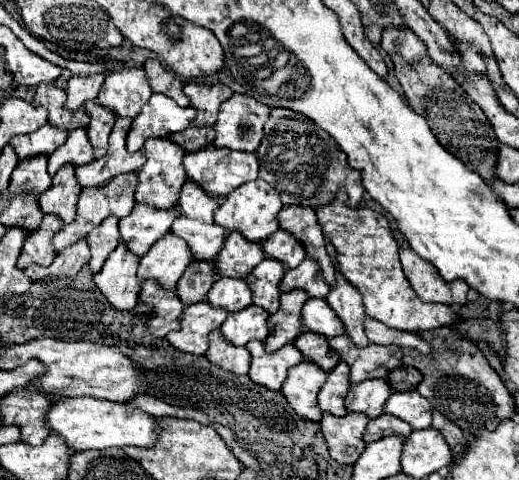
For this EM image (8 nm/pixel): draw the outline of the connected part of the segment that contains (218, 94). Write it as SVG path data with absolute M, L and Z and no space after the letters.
M187 82L183 92L191 100L191 106L199 110L193 120L193 126L213 126L221 102L233 94L233 90L225 84L197 84L197 82Z

